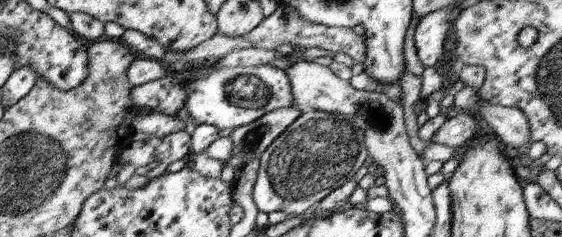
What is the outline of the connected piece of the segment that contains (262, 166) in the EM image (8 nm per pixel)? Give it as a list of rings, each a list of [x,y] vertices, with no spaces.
[[[311,110],[302,114],[262,152],[253,187],[259,211],[282,212],[288,217],[318,205],[333,189],[352,180],[367,157],[363,129],[340,114]]]

